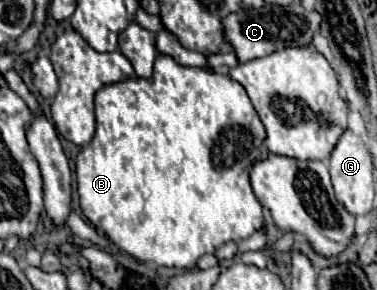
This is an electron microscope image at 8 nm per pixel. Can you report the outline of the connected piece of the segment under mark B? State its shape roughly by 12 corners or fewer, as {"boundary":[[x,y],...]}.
{"boundary":[[160,54],[96,92],[80,210],[194,268],[264,226],[264,128],[222,72]]}

